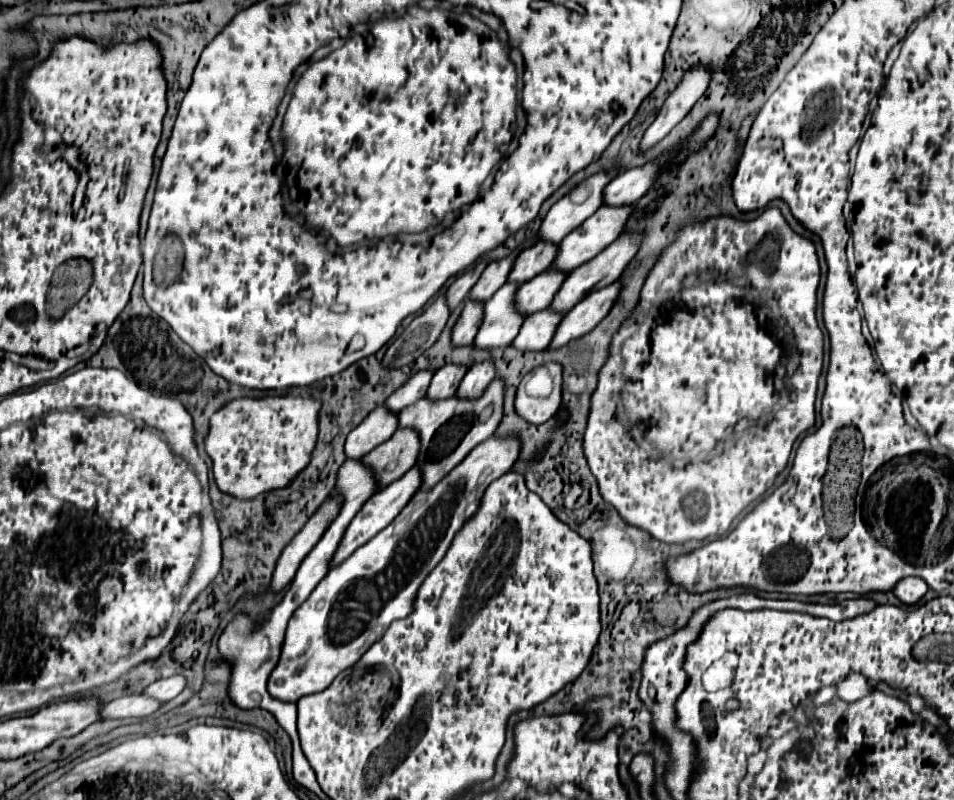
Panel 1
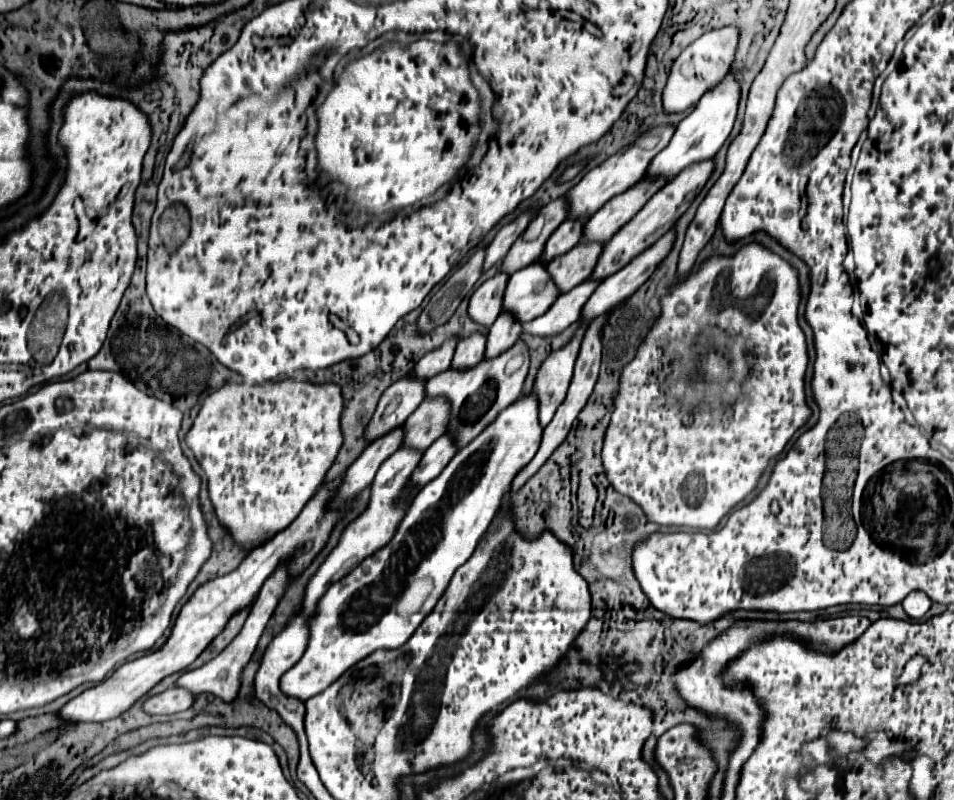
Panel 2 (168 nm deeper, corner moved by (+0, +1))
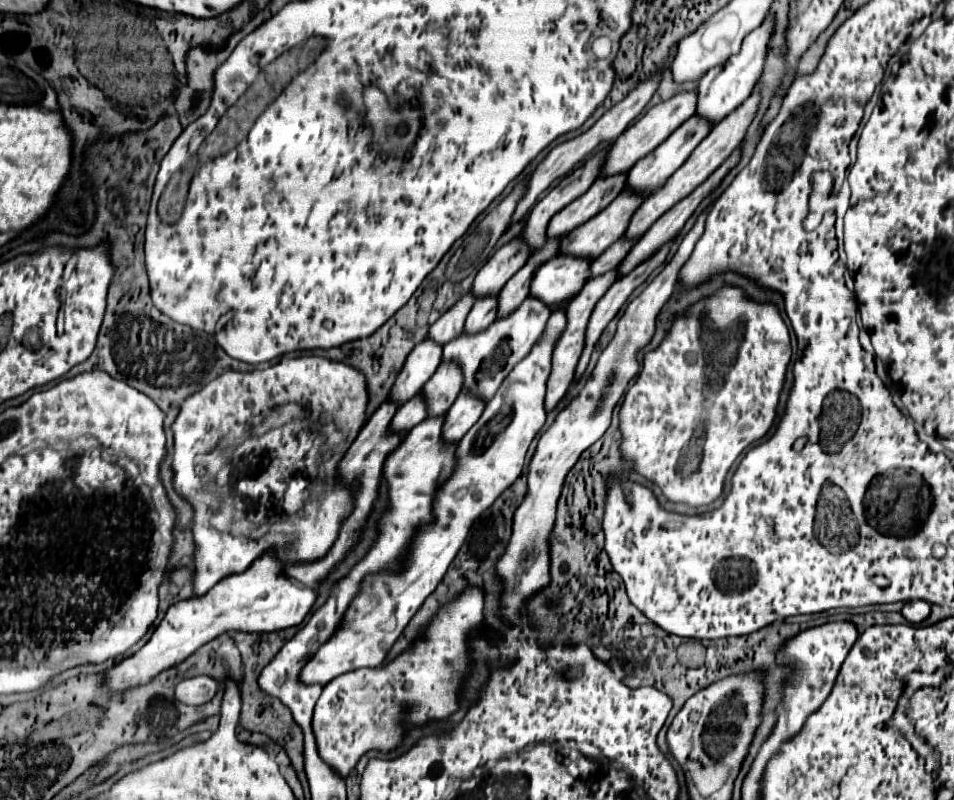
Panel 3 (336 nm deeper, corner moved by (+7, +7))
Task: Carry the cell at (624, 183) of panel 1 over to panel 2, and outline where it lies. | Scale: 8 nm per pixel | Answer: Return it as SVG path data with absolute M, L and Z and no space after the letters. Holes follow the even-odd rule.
M729 73L717 83L717 87L709 89L697 101L695 109L679 123L671 143L653 159L647 175L665 175L665 177L673 179L687 165L715 157L715 153L723 147L723 143L727 141L727 137L733 131L733 125L737 119L737 109L739 109L739 99L741 99L741 85L735 79L735 75Z

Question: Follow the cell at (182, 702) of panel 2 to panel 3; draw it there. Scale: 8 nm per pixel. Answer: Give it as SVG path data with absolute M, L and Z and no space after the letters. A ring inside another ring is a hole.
M198 675L190 679L182 679L176 689L174 697L186 705L204 705L208 703L218 691L218 681L208 675Z

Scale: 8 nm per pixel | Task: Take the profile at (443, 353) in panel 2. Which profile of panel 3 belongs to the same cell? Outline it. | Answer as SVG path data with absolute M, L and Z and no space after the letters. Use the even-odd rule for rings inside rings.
M472 293L464 295L464 297L458 301L458 305L454 305L452 309L448 309L448 311L430 327L428 337L434 339L434 341L438 341L438 345L444 345L446 341L452 341L454 337L458 337L458 333L462 333L466 315L468 315L468 311L472 309L472 305L474 305Z

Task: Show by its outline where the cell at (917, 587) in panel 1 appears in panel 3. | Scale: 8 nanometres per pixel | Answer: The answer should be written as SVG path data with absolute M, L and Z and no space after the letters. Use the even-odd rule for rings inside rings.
M906 601L902 607L902 615L908 623L922 623L930 615L930 603L926 601Z

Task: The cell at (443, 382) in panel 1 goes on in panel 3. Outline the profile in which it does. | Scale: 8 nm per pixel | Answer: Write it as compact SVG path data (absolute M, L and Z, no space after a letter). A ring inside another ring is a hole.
M496 297L478 299L466 317L464 333L482 333L486 327L494 323L494 317L496 317Z

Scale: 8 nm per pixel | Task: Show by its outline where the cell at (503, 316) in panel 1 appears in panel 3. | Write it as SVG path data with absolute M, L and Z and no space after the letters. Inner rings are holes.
M570 255L540 263L530 281L530 297L538 297L538 301L550 305L578 295L588 275L588 263Z

